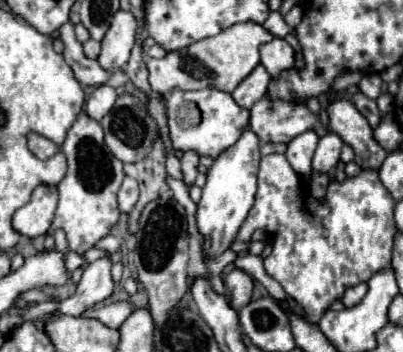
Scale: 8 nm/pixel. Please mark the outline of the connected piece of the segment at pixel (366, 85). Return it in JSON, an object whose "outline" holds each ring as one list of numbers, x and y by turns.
{"outline":[[378,73,364,75,362,81,358,83,360,91,362,91,366,97,370,97,370,99,378,99,378,95,380,95,380,85,382,85,382,79,380,79]]}

